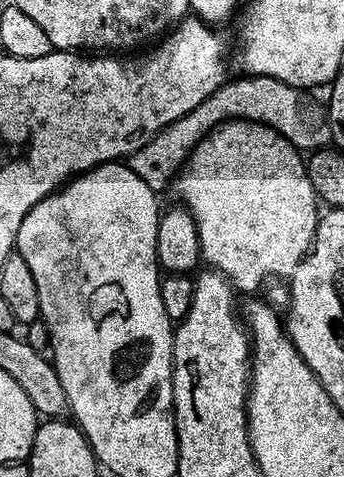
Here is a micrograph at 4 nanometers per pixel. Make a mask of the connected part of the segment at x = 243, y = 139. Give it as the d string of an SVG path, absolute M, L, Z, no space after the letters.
M248 119L221 123L192 150L174 180L174 191L180 194L179 202L187 207L198 225L201 260L229 279L237 292L256 293L265 281L290 277L312 250L318 200L316 190L310 185L305 156L286 137L266 125Z

